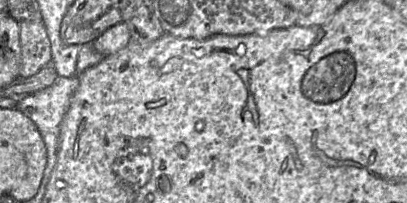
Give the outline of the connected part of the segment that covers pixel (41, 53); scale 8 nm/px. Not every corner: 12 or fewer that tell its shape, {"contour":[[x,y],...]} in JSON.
{"contour":[[22,21],[19,77],[51,62],[43,21]]}

